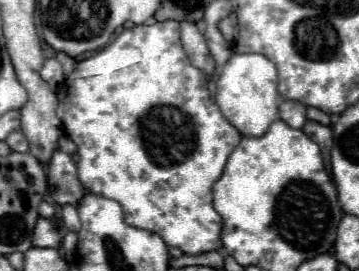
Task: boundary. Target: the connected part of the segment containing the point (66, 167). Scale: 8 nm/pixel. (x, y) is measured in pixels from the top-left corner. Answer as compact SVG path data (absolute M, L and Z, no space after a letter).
M55 151L49 163L49 193L57 205L77 205L85 189L77 177L77 165L71 155L63 151Z

